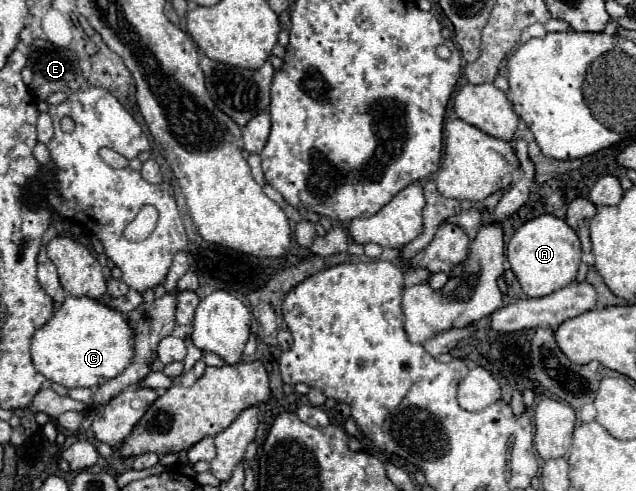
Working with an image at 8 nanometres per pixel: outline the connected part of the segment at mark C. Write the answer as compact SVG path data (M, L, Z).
M68 296L52 320L32 338L32 362L40 374L66 388L100 386L134 360L134 330L126 316L88 296Z

